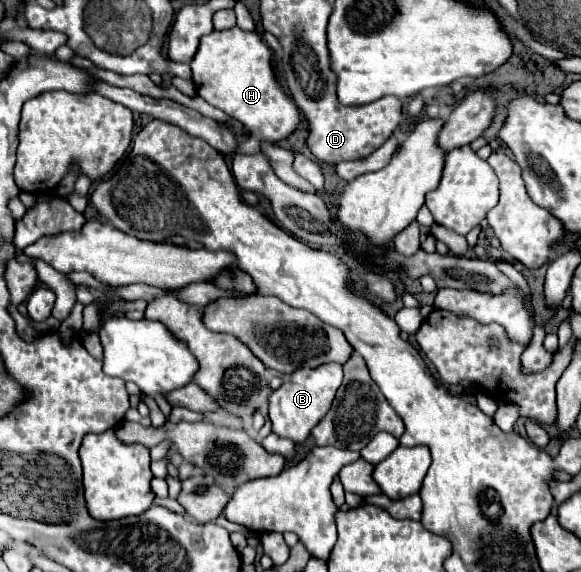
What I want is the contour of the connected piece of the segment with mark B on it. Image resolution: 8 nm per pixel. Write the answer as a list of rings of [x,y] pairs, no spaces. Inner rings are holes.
[[[321,364],[317,368],[303,368],[289,374],[283,384],[269,396],[269,418],[273,422],[273,432],[289,438],[293,442],[303,442],[313,426],[327,414],[331,402],[335,398],[337,388],[343,380],[343,366],[341,364]]]

